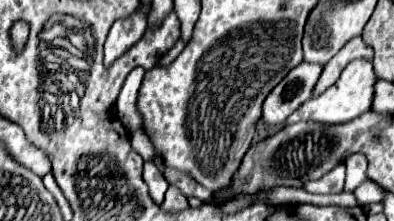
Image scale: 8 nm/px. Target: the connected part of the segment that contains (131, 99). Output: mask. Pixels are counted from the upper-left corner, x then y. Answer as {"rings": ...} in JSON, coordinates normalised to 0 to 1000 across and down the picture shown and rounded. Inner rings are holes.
{"rings":[[[340,308],[325,335],[325,353],[320,353],[320,371],[315,371],[310,407],[305,407],[299,462],[294,462],[299,534],[325,579],[325,597],[340,597],[340,588],[360,579],[360,534],[355,534],[350,489],[345,489],[345,443],[350,443],[350,407],[355,407],[360,353],[365,353],[365,317],[360,308]]]}

